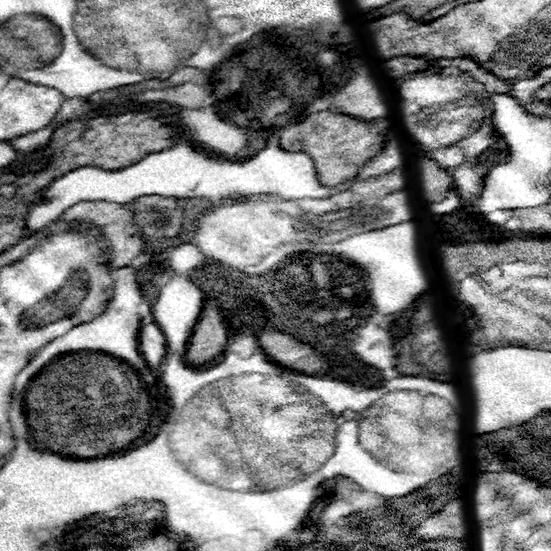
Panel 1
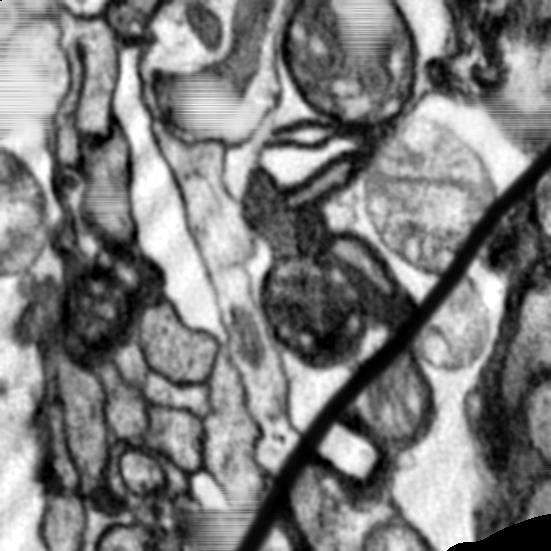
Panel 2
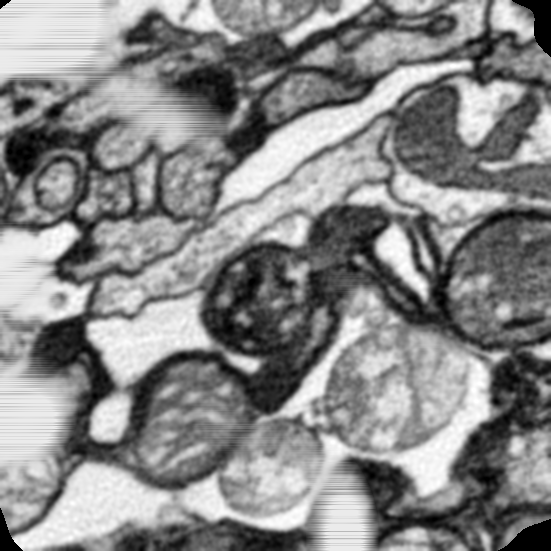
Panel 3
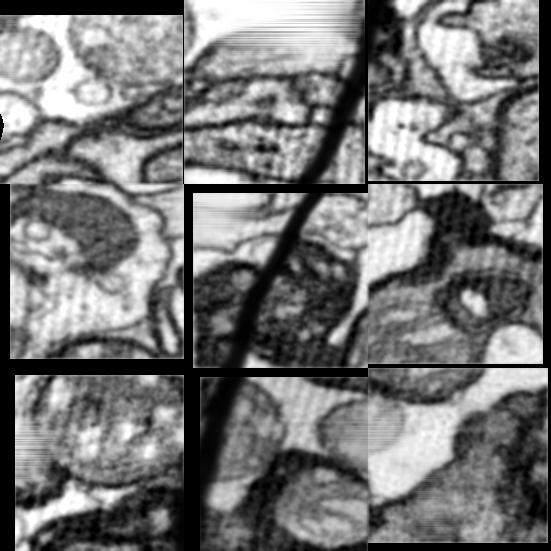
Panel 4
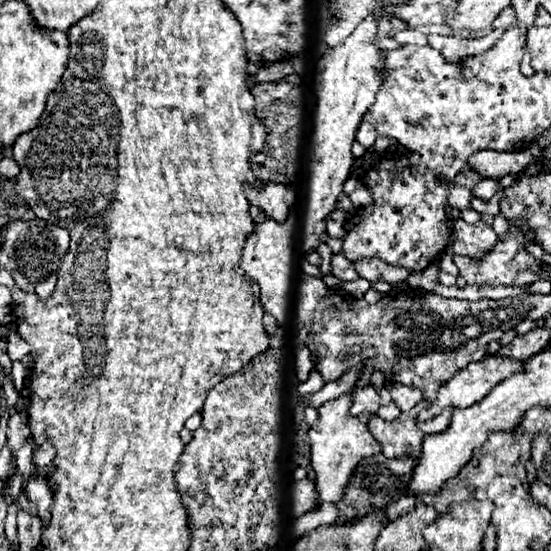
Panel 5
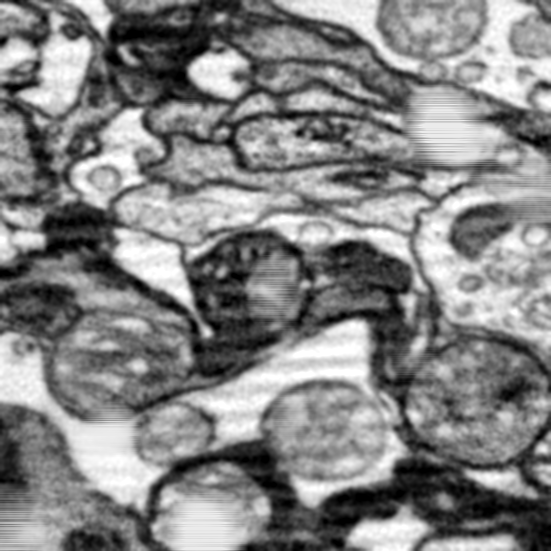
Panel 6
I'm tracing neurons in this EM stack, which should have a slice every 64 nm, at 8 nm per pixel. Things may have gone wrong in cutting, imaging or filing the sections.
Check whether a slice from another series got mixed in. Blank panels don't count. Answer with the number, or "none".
5

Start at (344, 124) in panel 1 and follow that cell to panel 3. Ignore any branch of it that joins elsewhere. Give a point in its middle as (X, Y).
(187, 179)

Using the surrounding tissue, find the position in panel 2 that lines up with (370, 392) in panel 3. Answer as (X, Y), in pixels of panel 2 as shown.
(428, 224)

